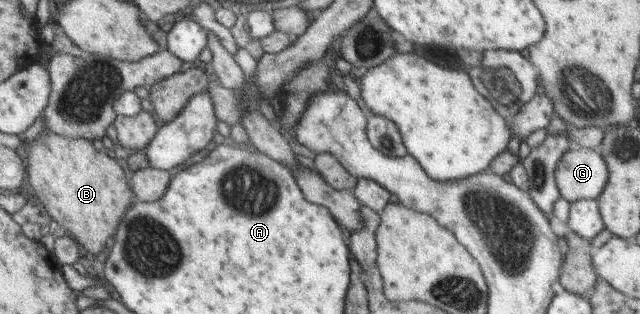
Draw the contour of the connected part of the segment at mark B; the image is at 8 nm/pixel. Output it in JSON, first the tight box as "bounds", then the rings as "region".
{"bounds":[26,134,135,256],"region":[[[40,134],[34,142],[26,144],[28,156],[28,180],[47,214],[66,233],[76,238],[80,248],[96,256],[106,248],[107,240],[115,236],[124,213],[134,203],[135,194],[126,182],[126,172],[116,153],[98,152],[90,140],[64,138],[58,134]]]}

